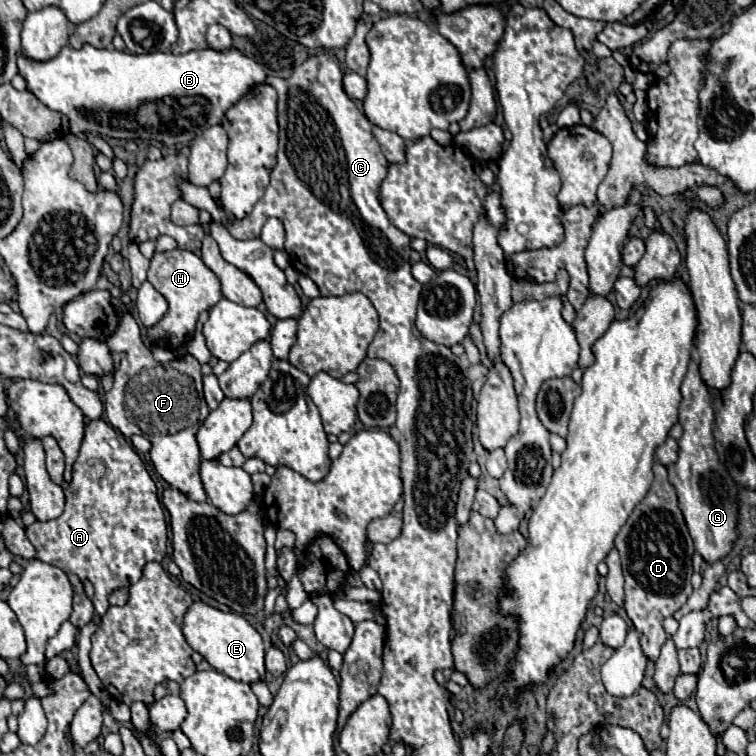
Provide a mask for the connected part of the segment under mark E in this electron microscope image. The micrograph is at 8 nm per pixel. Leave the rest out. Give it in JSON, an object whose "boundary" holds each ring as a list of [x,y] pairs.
{"boundary":[[[194,602],[184,614],[182,632],[188,646],[200,652],[208,660],[208,664],[214,666],[218,672],[224,672],[234,680],[244,680],[246,684],[264,680],[266,668],[264,668],[262,638],[244,616],[234,612],[222,612],[204,602]]]}

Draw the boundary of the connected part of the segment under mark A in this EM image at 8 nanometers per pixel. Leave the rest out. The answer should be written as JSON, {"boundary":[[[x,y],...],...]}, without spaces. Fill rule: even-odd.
{"boundary":[[[92,420],[84,428],[84,440],[80,454],[72,466],[72,482],[66,492],[66,508],[60,518],[48,522],[34,522],[26,528],[26,536],[36,548],[36,558],[64,570],[66,574],[76,574],[80,580],[88,578],[96,594],[92,598],[96,616],[80,630],[78,638],[78,664],[82,676],[90,690],[108,704],[110,696],[102,690],[102,684],[90,664],[90,636],[94,634],[98,620],[108,610],[108,596],[112,590],[130,586],[142,576],[142,568],[148,560],[162,562],[166,556],[166,522],[162,504],[158,502],[156,484],[150,478],[144,462],[126,442],[124,434],[114,430],[104,420]],[[92,460],[102,460],[106,466],[106,476],[98,482],[90,482],[88,466]]]}

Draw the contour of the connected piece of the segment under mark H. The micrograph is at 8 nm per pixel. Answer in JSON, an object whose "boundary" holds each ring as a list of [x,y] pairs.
{"boundary":[[[170,250],[170,252],[160,252],[154,254],[150,260],[150,270],[148,270],[148,282],[166,298],[168,310],[164,314],[164,320],[160,320],[156,326],[148,328],[148,340],[152,346],[168,348],[176,352],[178,348],[186,346],[188,340],[192,338],[196,330],[196,322],[200,312],[212,308],[220,298],[220,280],[216,280],[216,274],[206,268],[206,264],[196,256],[194,252],[188,250]]]}

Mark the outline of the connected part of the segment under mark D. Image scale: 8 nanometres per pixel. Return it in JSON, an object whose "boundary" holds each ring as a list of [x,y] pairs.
{"boundary":[[[656,462],[652,472],[654,482],[646,498],[634,508],[628,522],[620,528],[616,536],[616,548],[620,552],[622,570],[626,578],[624,610],[640,634],[640,646],[644,656],[654,662],[660,654],[664,640],[668,638],[668,634],[662,628],[662,620],[680,610],[692,594],[690,576],[694,544],[688,534],[684,516],[678,508],[676,490],[668,482],[666,468],[660,462]]]}

